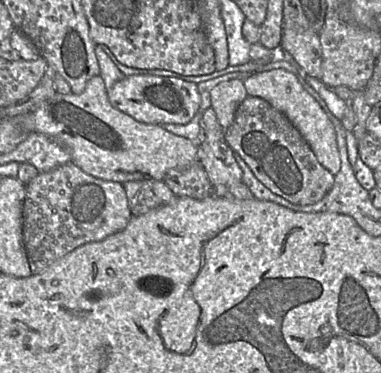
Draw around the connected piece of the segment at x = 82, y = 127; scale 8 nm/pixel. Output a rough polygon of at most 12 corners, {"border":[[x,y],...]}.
{"border":[[103,78],[16,116],[96,178],[163,180],[196,142],[114,108]]}

